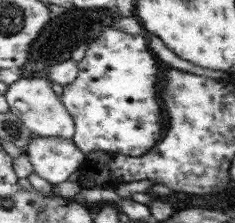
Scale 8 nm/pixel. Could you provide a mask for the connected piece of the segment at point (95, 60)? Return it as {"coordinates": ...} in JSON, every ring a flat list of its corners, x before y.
{"coordinates":[[102,26,98,37,92,41,86,43,86,51,84,52,83,58,77,61,78,71,77,76,66,86,62,86,62,96,60,96,60,101,62,105,66,108,66,111,70,114,72,121,74,122,74,133,72,141,74,145,83,153,87,154,91,151,103,151,107,153,122,154,130,157,138,157,144,155,154,143,161,138,163,133,162,127,166,121,166,115,164,109,160,104,159,99,159,85,161,83,161,62,154,56,154,54,148,48,147,41,145,41,143,33,139,35,128,35,122,33,118,28,111,26]]}

